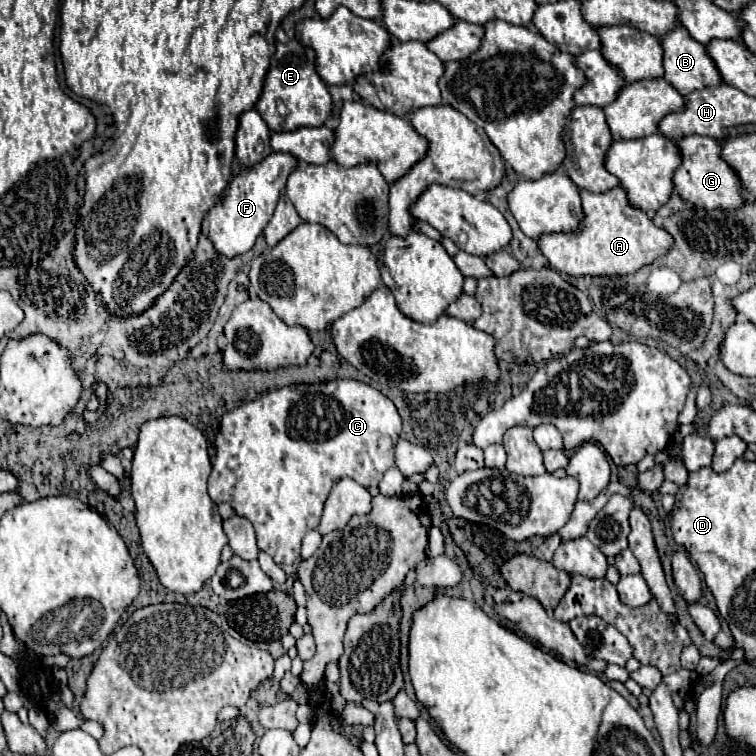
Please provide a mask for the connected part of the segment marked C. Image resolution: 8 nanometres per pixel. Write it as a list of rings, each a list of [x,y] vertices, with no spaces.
[[[343,378],[343,380],[329,380],[329,382],[317,382],[317,384],[291,384],[291,386],[273,390],[273,392],[269,392],[267,396],[263,396],[259,400],[241,404],[239,408],[235,408],[235,410],[231,410],[223,416],[221,430],[217,432],[217,438],[215,438],[217,454],[215,454],[215,460],[213,460],[213,472],[209,476],[209,496],[217,504],[221,504],[221,502],[231,504],[239,516],[245,516],[257,532],[259,550],[267,552],[277,564],[287,564],[289,566],[299,558],[303,536],[319,526],[319,518],[321,518],[321,512],[323,512],[323,502],[327,500],[327,494],[331,492],[331,486],[335,482],[339,482],[339,478],[353,478],[355,482],[359,482],[365,488],[377,486],[379,480],[383,478],[383,474],[391,466],[395,466],[395,442],[399,440],[399,434],[401,434],[401,416],[399,416],[395,404],[387,396],[383,396],[377,388],[373,388],[365,382]]]

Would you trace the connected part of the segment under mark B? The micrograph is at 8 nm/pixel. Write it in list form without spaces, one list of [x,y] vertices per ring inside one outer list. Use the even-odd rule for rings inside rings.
[[[679,26],[677,30],[665,34],[659,38],[661,46],[665,50],[665,58],[663,58],[663,66],[665,66],[665,80],[679,90],[679,94],[687,96],[691,94],[691,90],[703,90],[703,86],[723,86],[723,78],[715,66],[715,62],[711,62],[711,56],[707,54],[707,48],[699,42],[695,42],[687,30],[683,26]]]

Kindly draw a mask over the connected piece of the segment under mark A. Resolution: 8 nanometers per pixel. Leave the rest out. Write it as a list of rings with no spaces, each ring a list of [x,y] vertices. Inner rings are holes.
[[[621,186],[603,194],[583,190],[581,198],[585,220],[581,222],[579,230],[567,234],[545,234],[539,238],[539,252],[545,254],[555,270],[569,276],[627,276],[671,250],[675,242],[671,234],[655,226],[643,210],[631,206],[627,192]]]

